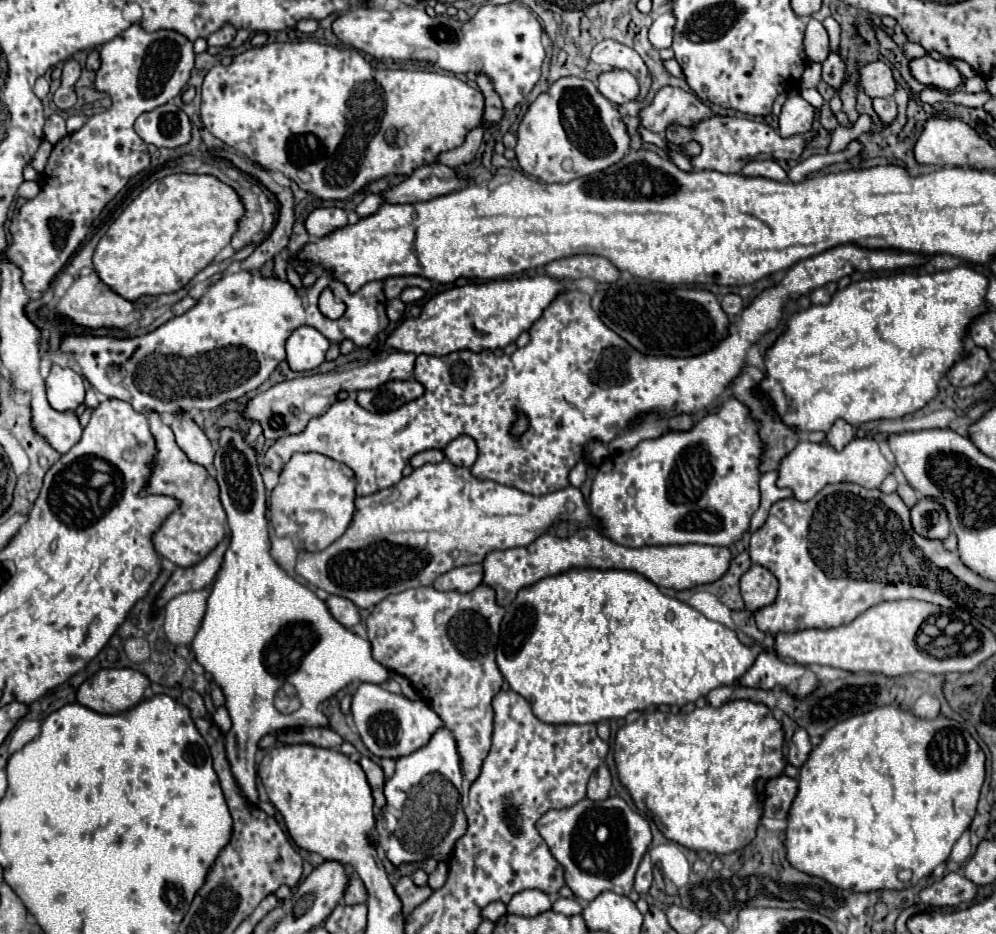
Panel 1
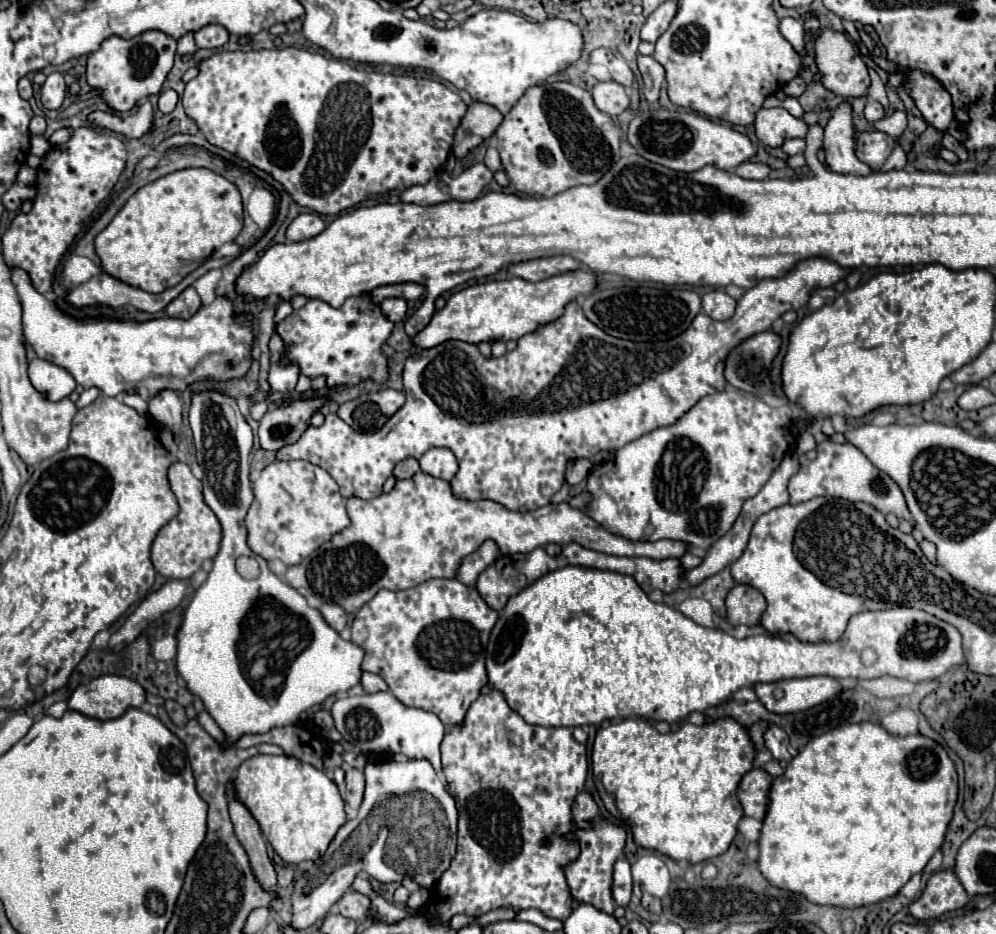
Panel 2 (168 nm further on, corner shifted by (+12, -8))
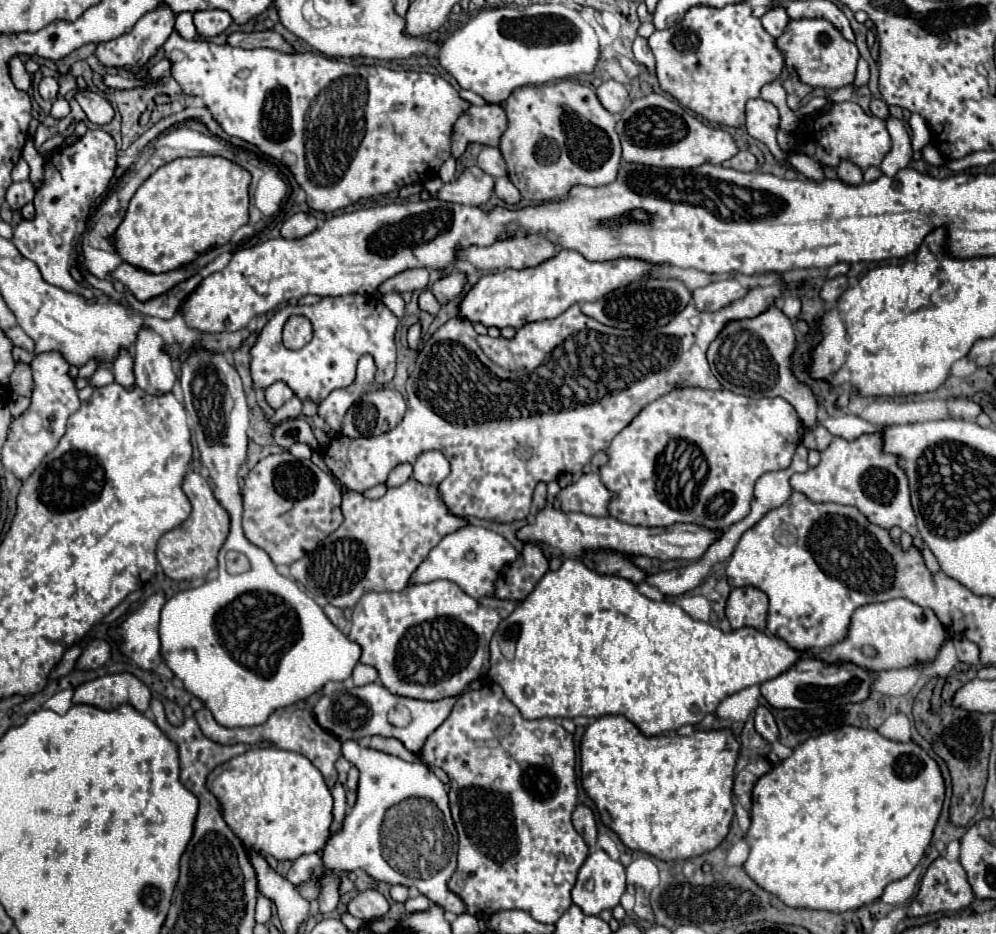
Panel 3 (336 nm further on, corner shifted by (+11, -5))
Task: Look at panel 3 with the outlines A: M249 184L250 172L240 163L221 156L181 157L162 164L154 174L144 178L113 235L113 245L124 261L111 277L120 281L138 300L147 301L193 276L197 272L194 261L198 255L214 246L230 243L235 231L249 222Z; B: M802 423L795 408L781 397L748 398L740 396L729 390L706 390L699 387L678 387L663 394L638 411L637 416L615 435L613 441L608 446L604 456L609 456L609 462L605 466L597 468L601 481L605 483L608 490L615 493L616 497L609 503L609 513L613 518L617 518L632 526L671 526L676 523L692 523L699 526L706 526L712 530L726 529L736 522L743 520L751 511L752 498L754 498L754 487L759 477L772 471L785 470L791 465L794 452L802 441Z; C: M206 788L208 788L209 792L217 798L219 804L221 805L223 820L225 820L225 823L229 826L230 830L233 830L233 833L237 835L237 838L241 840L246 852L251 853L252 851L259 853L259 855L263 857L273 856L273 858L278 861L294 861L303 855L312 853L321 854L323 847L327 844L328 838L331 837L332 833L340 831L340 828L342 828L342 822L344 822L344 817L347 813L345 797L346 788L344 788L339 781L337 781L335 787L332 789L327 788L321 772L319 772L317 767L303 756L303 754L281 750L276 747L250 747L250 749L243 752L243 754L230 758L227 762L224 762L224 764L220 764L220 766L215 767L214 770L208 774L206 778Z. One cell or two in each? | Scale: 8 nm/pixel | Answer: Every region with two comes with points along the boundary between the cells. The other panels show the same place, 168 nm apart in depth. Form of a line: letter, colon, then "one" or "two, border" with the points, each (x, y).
A: two, border (124, 261), (153, 273), (168, 271), (184, 263), (193, 262)
B: one
C: two, border (330, 789), (332, 820), (329, 827), (333, 831)

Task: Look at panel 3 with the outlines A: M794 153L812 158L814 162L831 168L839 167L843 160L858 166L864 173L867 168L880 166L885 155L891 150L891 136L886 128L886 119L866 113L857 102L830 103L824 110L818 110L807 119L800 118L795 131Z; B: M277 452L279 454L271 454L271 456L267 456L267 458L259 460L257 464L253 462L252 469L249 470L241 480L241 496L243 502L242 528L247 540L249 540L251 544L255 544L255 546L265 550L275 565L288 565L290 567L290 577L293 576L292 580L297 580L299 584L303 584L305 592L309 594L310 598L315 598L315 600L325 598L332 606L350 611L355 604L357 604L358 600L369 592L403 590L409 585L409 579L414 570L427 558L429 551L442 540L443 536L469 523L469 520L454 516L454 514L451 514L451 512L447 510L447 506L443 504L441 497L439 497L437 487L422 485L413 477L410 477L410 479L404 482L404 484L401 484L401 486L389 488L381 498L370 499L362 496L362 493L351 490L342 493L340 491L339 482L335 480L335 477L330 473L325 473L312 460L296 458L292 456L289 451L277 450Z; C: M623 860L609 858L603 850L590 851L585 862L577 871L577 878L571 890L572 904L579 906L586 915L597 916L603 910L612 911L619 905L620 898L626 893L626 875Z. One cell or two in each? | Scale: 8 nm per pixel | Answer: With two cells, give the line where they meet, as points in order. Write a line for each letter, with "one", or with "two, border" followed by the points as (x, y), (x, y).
A: one
B: two, border (342, 493), (340, 503), (340, 512), (343, 516), (342, 522), (314, 549), (288, 565)
C: one

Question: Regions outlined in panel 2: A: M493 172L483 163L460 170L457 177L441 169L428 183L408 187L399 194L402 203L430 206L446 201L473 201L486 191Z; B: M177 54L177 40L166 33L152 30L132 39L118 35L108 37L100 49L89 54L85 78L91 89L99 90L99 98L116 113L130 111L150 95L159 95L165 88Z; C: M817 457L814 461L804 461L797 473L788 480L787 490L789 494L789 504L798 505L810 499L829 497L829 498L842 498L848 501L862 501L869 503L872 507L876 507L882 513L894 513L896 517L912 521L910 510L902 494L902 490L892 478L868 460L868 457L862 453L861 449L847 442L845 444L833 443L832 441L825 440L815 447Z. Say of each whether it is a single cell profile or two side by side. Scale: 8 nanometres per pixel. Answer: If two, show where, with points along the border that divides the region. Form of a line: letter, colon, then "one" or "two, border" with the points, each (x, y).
A: one
B: one
C: one

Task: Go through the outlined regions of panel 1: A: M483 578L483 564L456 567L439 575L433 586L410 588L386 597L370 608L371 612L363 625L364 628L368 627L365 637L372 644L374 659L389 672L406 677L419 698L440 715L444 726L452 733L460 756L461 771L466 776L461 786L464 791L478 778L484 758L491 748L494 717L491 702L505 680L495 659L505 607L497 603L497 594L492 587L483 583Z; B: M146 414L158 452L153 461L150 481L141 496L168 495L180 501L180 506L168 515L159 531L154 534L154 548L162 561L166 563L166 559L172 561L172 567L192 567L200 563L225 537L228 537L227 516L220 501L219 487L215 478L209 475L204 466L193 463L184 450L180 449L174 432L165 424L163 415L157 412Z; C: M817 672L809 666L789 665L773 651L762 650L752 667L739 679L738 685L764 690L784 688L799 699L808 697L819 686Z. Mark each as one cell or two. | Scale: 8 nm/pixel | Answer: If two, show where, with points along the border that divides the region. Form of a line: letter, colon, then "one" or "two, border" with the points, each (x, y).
A: two, border (482, 582), (466, 592), (460, 590), (437, 590), (433, 585)
B: one
C: one

